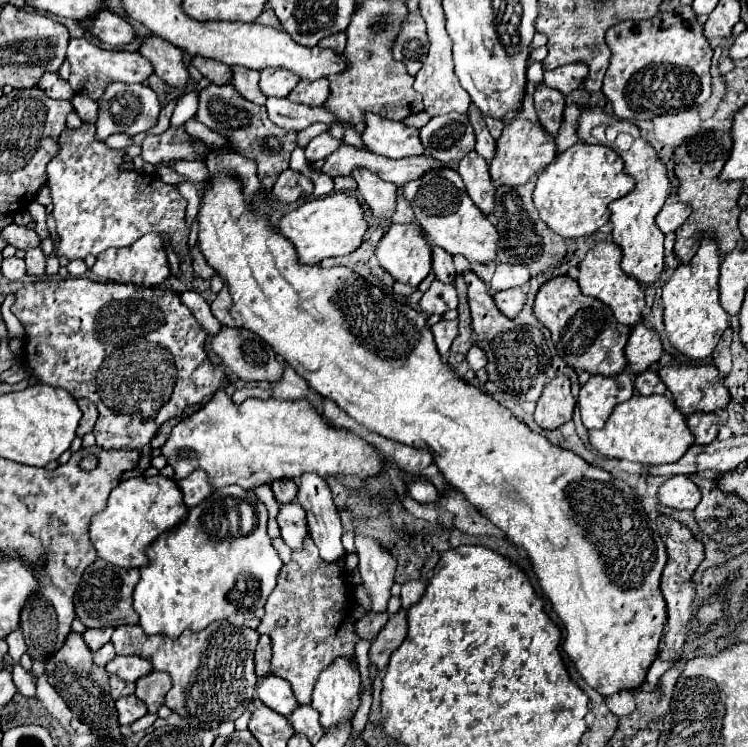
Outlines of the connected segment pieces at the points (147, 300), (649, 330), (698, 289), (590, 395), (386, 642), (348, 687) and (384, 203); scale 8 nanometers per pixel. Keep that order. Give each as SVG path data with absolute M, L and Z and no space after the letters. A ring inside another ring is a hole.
M73 277L73 279L63 279L63 281L33 281L33 283L27 283L23 285L21 289L17 289L15 293L15 303L11 307L11 311L15 313L15 317L23 323L25 327L25 345L23 345L23 363L33 371L33 375L37 377L39 383L47 383L51 387L63 387L67 389L73 397L85 397L89 401L95 403L97 411L99 411L99 419L97 419L97 425L93 429L93 435L97 439L97 447L101 449L137 449L139 451L139 465L131 471L125 471L121 477L123 479L129 479L129 477L135 477L135 475L141 475L149 463L151 463L151 437L157 433L159 425L173 419L173 417L181 417L185 413L187 407L191 405L205 405L211 401L211 397L225 385L225 373L221 367L213 365L205 353L205 337L207 337L207 331L195 321L195 317L191 315L191 311L187 311L187 307L181 303L179 299L179 293L173 295L173 291L169 289L159 289L159 287L137 287L137 285L121 285L121 283L99 283L99 281L91 281L91 279L85 279L85 277ZM123 399L167 399L157 413L153 415L143 415L141 411L141 405L143 401L133 401L131 405L131 413L125 411L125 405L119 403Z
M637 323L631 329L629 341L625 345L625 357L627 357L627 363L629 363L627 367L635 375L639 375L649 365L659 361L661 355L663 355L663 347L661 347L661 339L659 339L657 331L653 327Z
M705 235L691 263L679 265L673 271L673 277L663 285L661 299L663 299L663 321L667 339L681 355L685 355L691 361L709 357L717 347L723 331L729 327L727 311L723 311L719 303L717 261L721 263L717 243L711 241L709 235Z
M627 371L613 377L591 375L591 379L579 391L579 411L583 425L587 429L601 429L613 407L631 399L633 391L633 381Z
M399 597L389 599L387 613L393 617L387 621L387 625L379 631L379 635L375 637L375 641L369 647L369 663L377 671L387 667L389 655L403 643L403 639L407 635L407 613L405 613L405 609L401 609Z
M339 657L327 667L313 689L311 707L319 711L319 723L327 731L341 723L351 723L361 701L359 701L359 671L347 659Z
M355 169L353 177L359 185L357 187L359 195L363 197L363 201L369 205L373 213L373 219L381 227L391 225L391 215L395 213L395 203L397 203L397 195L395 195L397 185L387 183L365 169Z

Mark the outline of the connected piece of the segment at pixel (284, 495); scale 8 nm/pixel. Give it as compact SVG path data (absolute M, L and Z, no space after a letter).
M277 479L275 483L271 483L271 489L279 503L291 503L297 495L297 485L293 479Z

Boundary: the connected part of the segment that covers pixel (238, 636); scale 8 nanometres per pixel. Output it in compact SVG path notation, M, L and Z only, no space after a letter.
M215 621L201 633L183 631L177 639L163 635L145 635L139 625L121 625L113 631L117 655L139 655L151 661L153 669L171 675L173 687L167 691L165 705L181 715L191 727L217 731L223 721L235 721L247 711L257 675L253 669L253 651L259 633L249 627L233 627L229 621Z

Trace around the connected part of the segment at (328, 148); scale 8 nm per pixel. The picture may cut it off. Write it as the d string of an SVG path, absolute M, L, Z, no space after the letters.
M323 133L315 139L311 139L311 143L305 147L305 157L309 163L313 161L319 161L319 159L325 159L329 153L333 153L337 147L341 145L341 141L329 137L329 133Z

